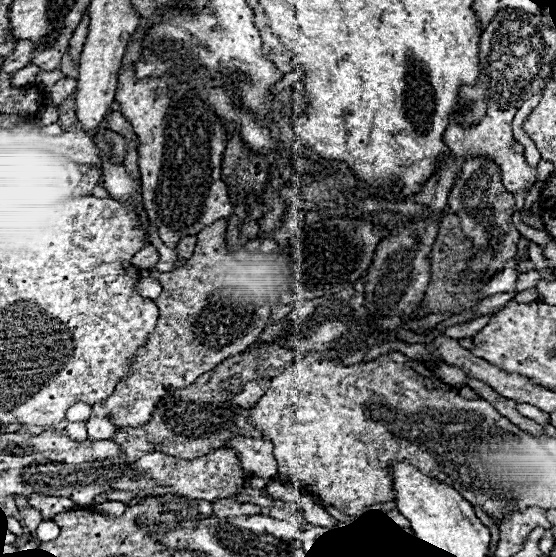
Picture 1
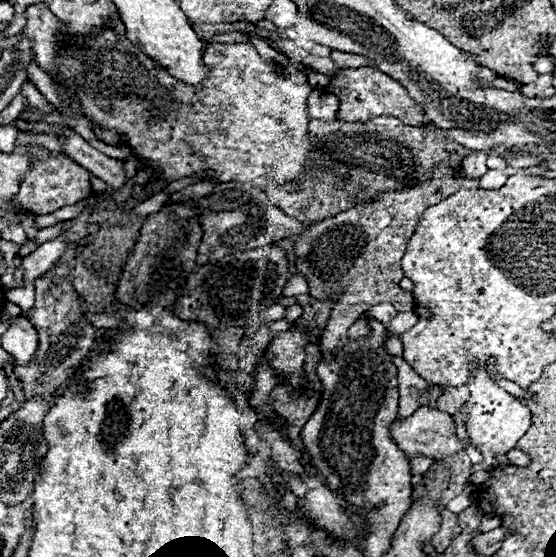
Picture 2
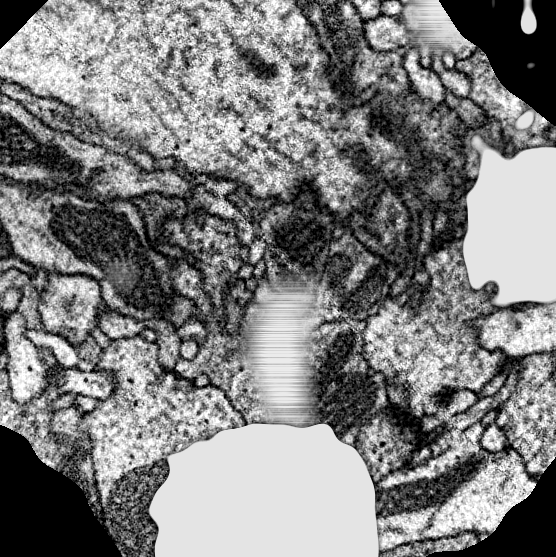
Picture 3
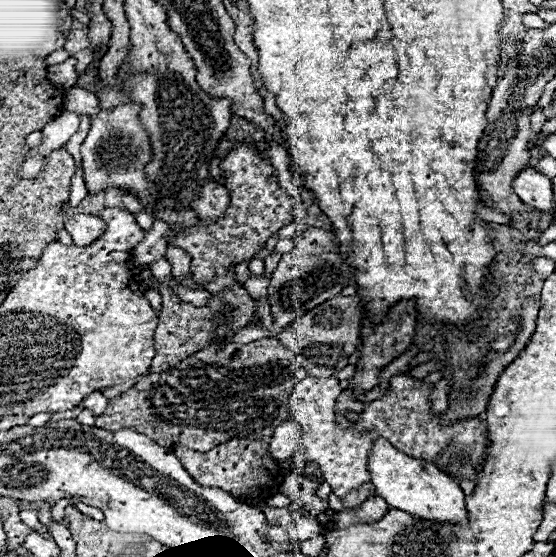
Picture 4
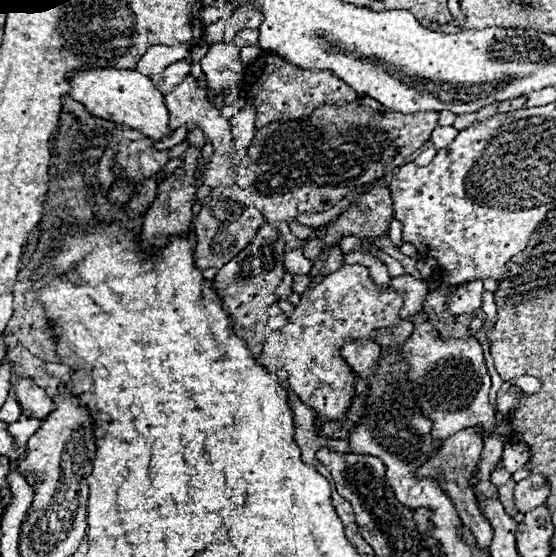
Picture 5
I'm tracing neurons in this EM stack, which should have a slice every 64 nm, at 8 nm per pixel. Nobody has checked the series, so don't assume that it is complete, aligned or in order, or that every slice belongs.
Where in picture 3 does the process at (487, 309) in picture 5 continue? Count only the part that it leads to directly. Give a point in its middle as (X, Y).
(66, 355)

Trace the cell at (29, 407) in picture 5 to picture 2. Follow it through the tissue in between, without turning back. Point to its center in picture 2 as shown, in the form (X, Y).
(20, 340)

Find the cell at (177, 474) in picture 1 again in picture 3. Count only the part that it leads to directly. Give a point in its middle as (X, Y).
(387, 442)

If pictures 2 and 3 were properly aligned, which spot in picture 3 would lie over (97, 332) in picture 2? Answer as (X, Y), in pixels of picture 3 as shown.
(340, 100)

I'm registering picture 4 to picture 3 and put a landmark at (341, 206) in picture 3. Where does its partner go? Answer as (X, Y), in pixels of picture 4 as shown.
(374, 273)

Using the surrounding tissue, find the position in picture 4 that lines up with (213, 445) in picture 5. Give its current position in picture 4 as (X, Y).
(365, 122)

